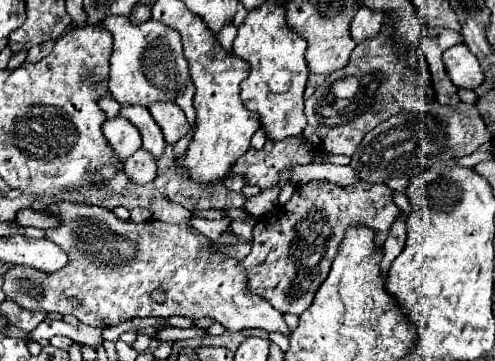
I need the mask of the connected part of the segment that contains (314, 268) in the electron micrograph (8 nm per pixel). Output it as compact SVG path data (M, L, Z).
M310 181L304 185L298 185L292 199L282 205L274 215L266 215L262 221L254 227L254 247L246 259L240 261L240 265L246 269L246 285L254 295L260 295L262 299L270 301L274 309L280 313L292 313L302 315L304 309L312 303L316 289L322 285L330 271L330 263L334 261L340 241L344 239L344 233L348 225L360 221L372 229L376 229L376 243L382 245L386 241L388 229L398 217L400 209L392 201L392 191L385 184L372 184L360 181L354 187L338 187L330 181Z

